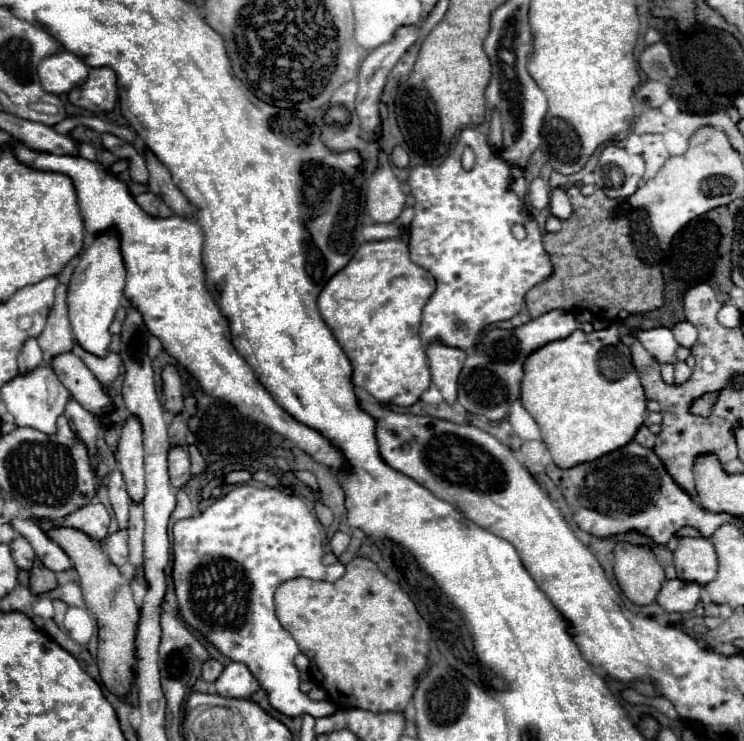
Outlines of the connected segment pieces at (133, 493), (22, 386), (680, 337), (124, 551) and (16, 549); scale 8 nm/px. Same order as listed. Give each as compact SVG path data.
M128 417L122 425L118 441L118 467L124 475L128 495L134 503L144 499L144 449L142 449L142 427L136 417Z
M44 363L36 371L30 371L28 375L18 375L16 379L12 379L2 387L2 401L12 413L16 425L32 427L46 435L52 435L56 431L56 419L64 413L68 399L70 399L70 391L60 383L60 379L52 369L44 367Z
M682 321L682 323L674 325L672 333L674 333L676 341L680 343L680 347L688 347L688 349L692 349L692 345L696 343L696 337L698 337L696 327L692 327L688 321Z
M120 531L108 535L102 543L102 549L106 551L106 555L110 557L110 561L116 567L122 567L128 561L128 543L126 543L126 537Z
M16 537L12 543L10 543L10 549L12 549L12 559L16 563L16 567L24 569L24 571L30 571L32 569L32 563L34 563L34 549L32 545L24 539L24 537Z

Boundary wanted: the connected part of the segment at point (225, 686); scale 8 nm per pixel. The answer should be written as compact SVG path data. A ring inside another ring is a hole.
M230 663L214 685L222 697L242 697L242 699L248 699L252 693L260 689L260 683L244 663Z

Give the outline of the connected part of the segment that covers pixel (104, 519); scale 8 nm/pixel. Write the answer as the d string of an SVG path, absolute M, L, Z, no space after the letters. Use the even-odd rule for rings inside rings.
M90 503L86 507L74 511L72 515L64 517L58 525L78 529L78 531L86 533L88 537L102 541L108 535L108 523L110 523L110 515L108 515L106 507L102 503Z

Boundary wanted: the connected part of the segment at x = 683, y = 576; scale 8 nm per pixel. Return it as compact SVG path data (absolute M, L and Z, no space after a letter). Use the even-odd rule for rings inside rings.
M684 537L674 551L674 567L680 581L706 585L716 577L716 551L706 537Z

